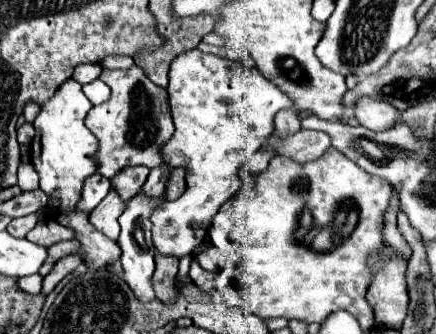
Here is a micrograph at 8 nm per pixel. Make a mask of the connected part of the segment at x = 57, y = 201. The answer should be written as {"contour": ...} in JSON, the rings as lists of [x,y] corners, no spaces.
{"contour":[[[71,78],[69,82],[61,84],[55,96],[41,106],[41,112],[33,122],[35,136],[31,143],[31,164],[39,174],[39,188],[51,198],[51,204],[47,206],[47,216],[75,232],[75,240],[79,242],[77,254],[91,270],[99,270],[117,262],[121,258],[121,248],[91,226],[87,212],[77,210],[85,180],[97,174],[99,142],[83,122],[89,110],[91,102],[83,96],[79,82]]]}

